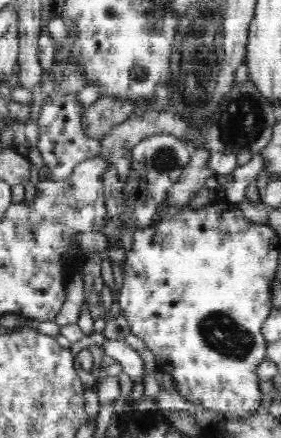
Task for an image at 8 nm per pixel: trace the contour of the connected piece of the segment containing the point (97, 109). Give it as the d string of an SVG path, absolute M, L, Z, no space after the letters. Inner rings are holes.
M112 95L97 98L82 114L86 135L102 138L112 127L124 122L132 110L134 103L130 99L120 101Z

